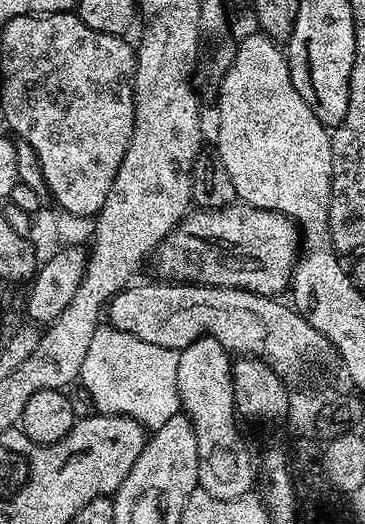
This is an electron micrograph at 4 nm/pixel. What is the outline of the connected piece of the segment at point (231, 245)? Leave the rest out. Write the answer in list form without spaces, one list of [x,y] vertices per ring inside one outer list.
[[[240,201],[214,211],[194,210],[185,216],[163,242],[157,246],[158,276],[169,281],[188,281],[207,287],[241,287],[270,297],[280,296],[281,290],[293,281],[293,267],[299,254],[299,228],[283,213],[252,207]]]

